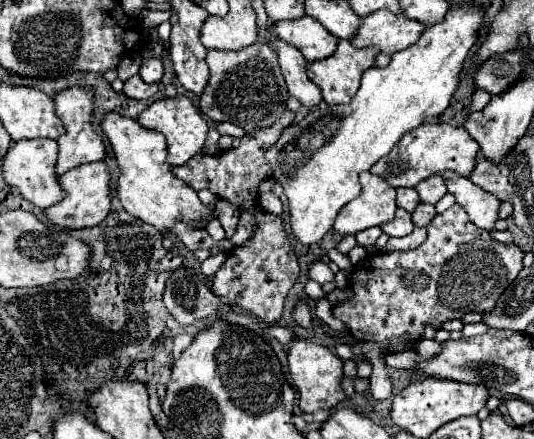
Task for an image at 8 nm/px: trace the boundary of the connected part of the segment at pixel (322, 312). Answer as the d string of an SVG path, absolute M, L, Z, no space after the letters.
M327 299L315 300L315 304L316 316L324 321L326 324L328 324L330 327L330 318L334 317L330 314L330 307L333 307L333 305Z

